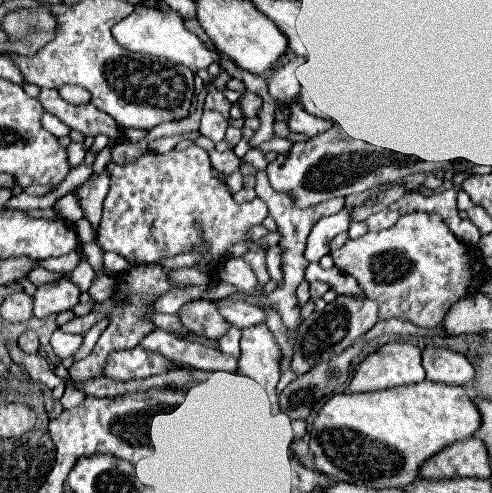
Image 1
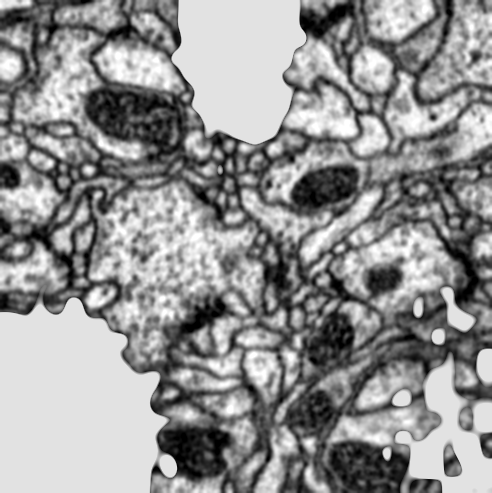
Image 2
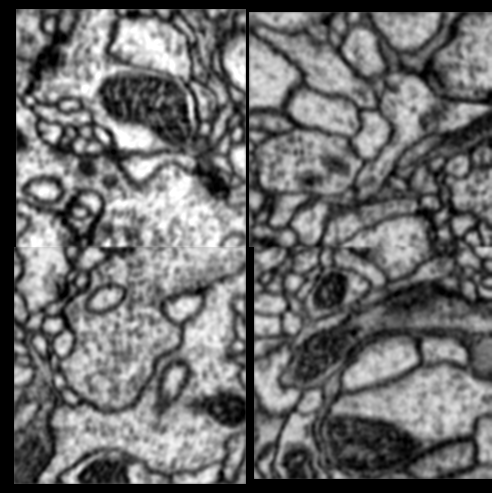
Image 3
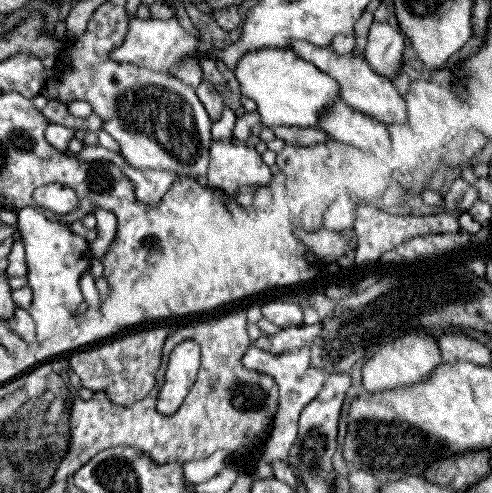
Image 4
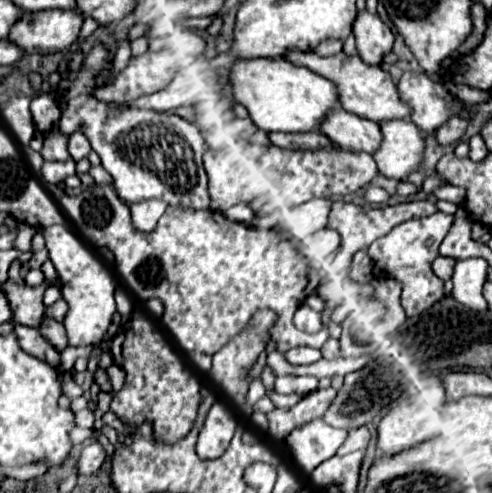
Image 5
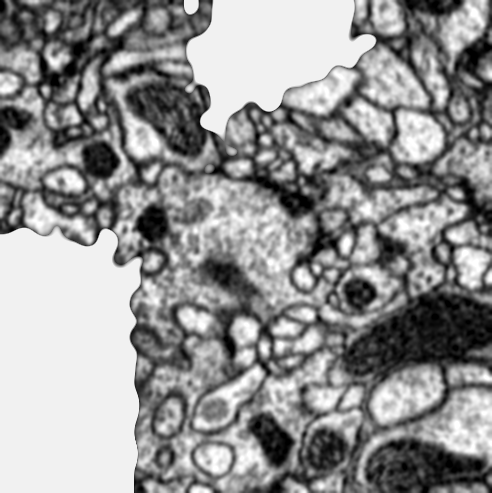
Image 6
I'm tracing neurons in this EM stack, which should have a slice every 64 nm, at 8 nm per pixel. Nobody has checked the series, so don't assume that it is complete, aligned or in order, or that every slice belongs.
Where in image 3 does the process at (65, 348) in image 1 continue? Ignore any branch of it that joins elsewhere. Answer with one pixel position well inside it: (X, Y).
(52, 326)

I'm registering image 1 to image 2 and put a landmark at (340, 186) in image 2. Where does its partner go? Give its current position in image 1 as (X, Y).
(353, 171)

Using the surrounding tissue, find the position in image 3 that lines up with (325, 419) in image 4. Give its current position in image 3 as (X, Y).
(311, 426)

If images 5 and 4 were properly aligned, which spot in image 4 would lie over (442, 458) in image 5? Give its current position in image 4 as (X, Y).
(427, 411)

